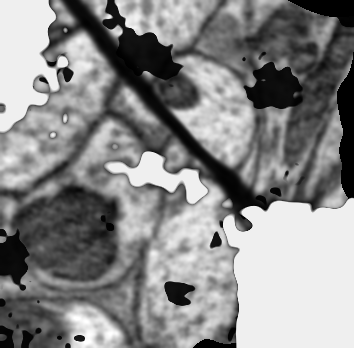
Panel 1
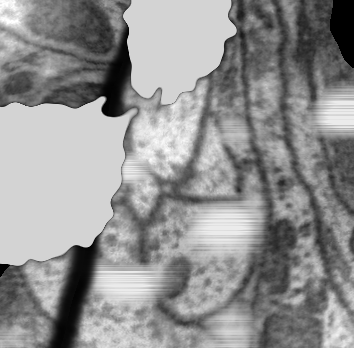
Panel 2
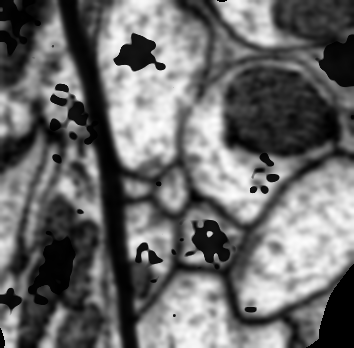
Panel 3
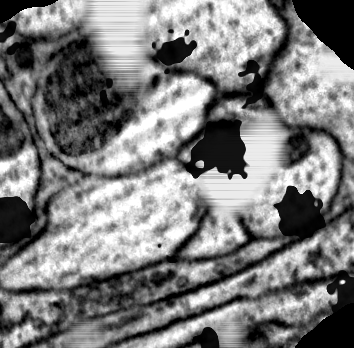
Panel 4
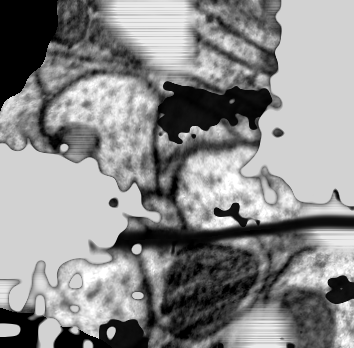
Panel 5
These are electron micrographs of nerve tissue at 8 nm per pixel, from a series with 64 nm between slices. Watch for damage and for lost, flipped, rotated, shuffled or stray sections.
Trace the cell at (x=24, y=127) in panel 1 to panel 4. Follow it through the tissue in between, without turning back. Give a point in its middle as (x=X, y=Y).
(x=221, y=23)

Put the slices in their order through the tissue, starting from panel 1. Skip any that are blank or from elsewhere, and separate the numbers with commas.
1, 3, 5, 2, 4

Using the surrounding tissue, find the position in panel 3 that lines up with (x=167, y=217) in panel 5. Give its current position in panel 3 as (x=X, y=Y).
(x=171, y=191)

